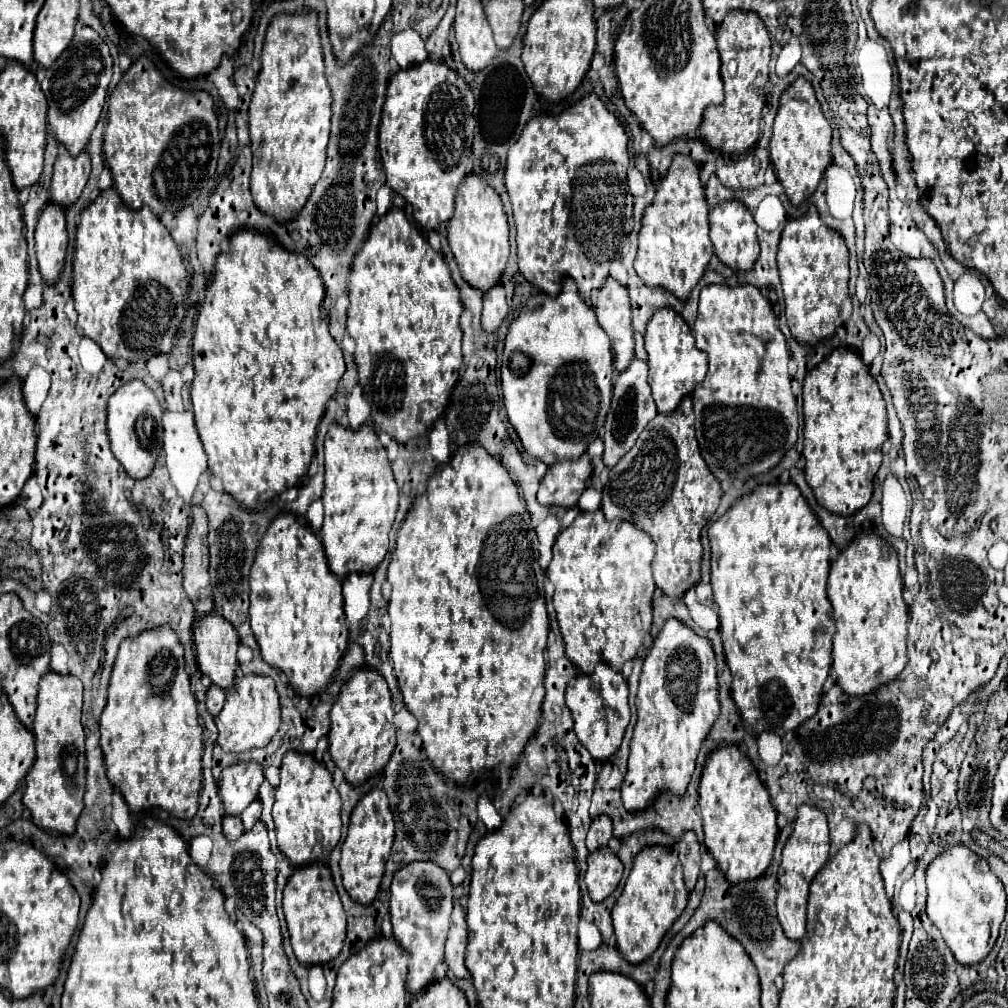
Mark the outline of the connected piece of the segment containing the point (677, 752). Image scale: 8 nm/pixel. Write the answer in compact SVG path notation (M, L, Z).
M667 618L643 662L637 692L637 724L631 738L629 768L621 788L627 810L643 810L661 790L683 794L701 742L719 716L717 662L713 644L677 618Z

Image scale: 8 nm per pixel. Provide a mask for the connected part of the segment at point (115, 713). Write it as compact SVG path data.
M165 624L151 628L139 636L125 638L119 646L111 680L107 706L99 720L101 748L105 754L107 776L115 788L123 794L131 810L141 808L165 808L179 818L193 818L197 812L197 792L201 788L201 756L203 756L203 728L195 706L195 694L191 692L189 674L185 670L183 648L177 634Z

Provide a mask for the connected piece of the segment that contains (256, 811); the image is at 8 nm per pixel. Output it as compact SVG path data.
M255 800L251 806L247 806L241 814L241 820L243 820L243 826L245 830L251 830L255 826L255 822L261 818L261 802Z

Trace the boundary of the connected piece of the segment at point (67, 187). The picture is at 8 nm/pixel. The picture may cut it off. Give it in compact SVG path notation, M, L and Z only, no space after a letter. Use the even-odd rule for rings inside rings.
M61 146L59 156L55 160L51 188L49 188L51 202L61 204L63 208L71 206L81 196L89 172L91 172L91 160L87 150L79 152L77 156L69 156L69 150Z

